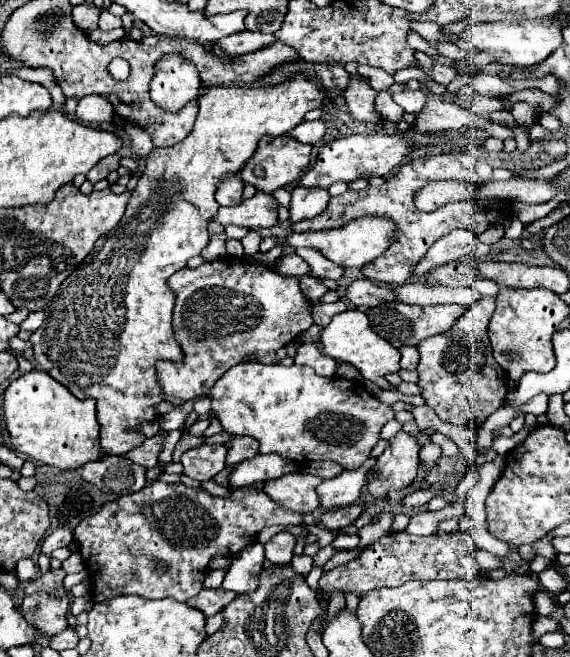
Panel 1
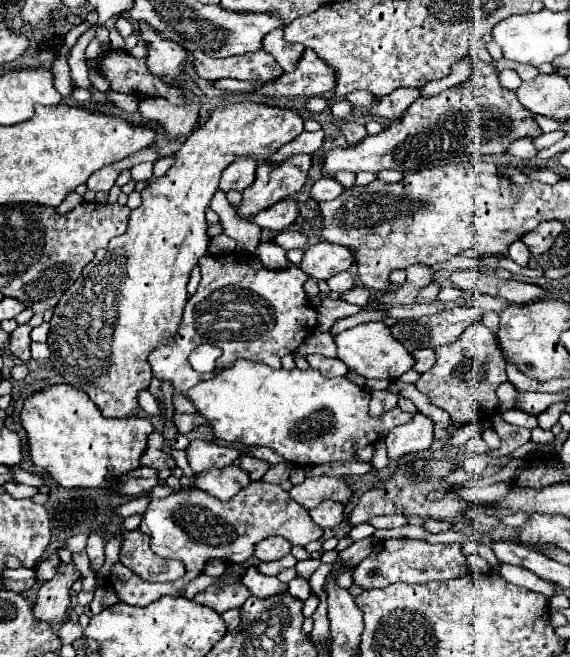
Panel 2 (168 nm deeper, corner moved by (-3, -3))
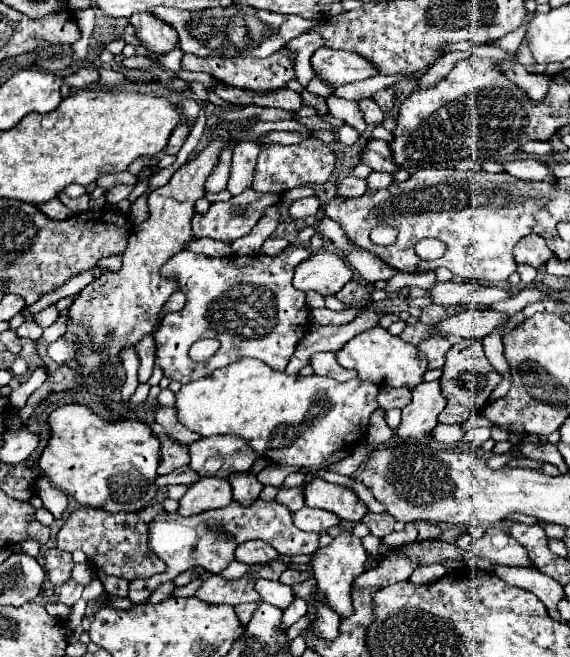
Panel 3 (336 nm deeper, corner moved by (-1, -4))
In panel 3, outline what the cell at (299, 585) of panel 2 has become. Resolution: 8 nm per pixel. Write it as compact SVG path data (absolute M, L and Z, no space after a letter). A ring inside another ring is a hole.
M295 596L293 602L291 602L291 608L289 608L287 612L283 612L283 626L295 624L295 622L297 622L301 616L305 616L305 614L307 614L307 602L305 602L303 598Z

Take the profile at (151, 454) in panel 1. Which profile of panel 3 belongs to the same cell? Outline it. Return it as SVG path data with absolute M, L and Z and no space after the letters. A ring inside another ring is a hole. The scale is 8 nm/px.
M157 422L149 424L149 428L157 434L157 438L159 438L159 442L161 442L159 474L169 474L169 472L173 472L173 470L179 468L179 466L189 464L187 446L181 446L181 444L177 444L177 442L173 442L173 440L163 432L163 428L161 428Z

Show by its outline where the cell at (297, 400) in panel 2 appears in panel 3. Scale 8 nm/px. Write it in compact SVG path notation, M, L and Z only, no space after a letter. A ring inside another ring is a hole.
M239 358L231 366L215 370L211 376L197 382L185 384L177 392L177 418L189 430L201 436L217 434L235 434L247 442L259 456L269 458L275 464L311 468L321 466L327 458L341 450L351 450L363 444L367 434L367 420L377 408L379 386L365 380L347 380L337 382L327 376L289 376L285 372L271 370L265 362L253 358Z

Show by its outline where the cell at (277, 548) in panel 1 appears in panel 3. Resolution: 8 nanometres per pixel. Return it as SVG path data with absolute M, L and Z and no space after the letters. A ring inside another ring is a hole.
M251 540L251 542L243 542L237 550L235 550L235 558L239 562L245 564L267 564L271 560L275 560L279 556L279 552L273 546L267 546L267 542L263 540Z

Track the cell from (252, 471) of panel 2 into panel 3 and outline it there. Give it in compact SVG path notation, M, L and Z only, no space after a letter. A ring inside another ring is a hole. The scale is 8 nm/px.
M253 472L231 474L231 478L227 478L227 480L233 486L233 500L237 500L245 506L251 504L263 490L263 484L257 480L257 474L253 474Z

